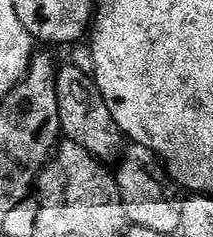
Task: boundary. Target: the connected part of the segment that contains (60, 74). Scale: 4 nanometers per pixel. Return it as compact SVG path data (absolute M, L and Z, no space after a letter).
M73 64L60 65L55 72L55 87L62 137L73 144L81 144L81 148L85 148L85 152L89 152L94 158L118 159L125 150L125 135L113 120L113 112L109 112L109 104L101 96L94 77L81 72Z

